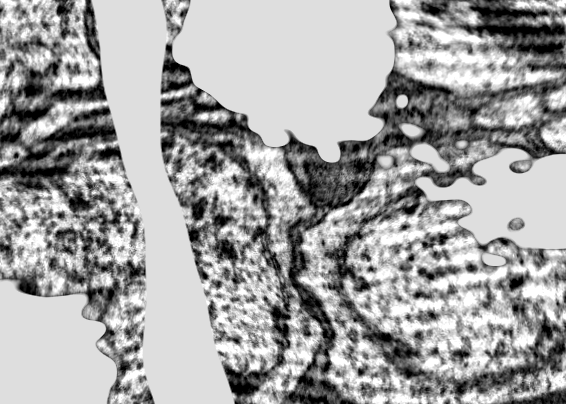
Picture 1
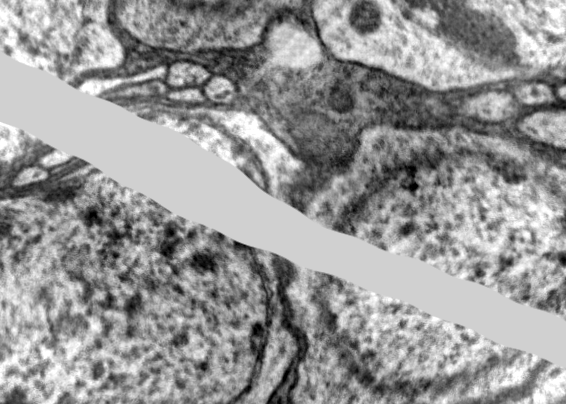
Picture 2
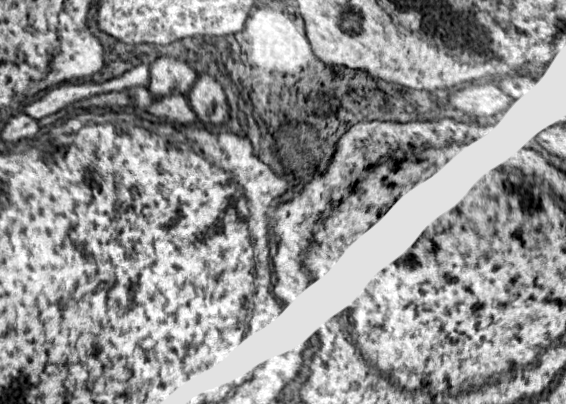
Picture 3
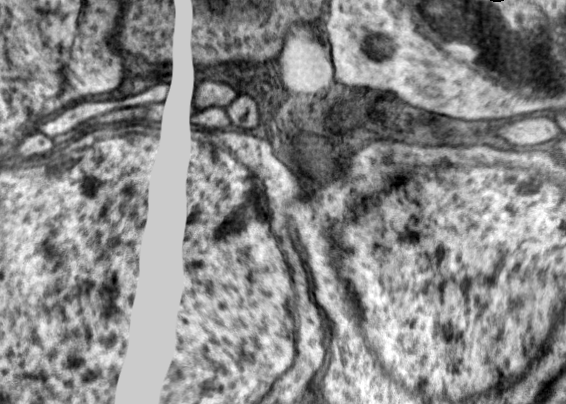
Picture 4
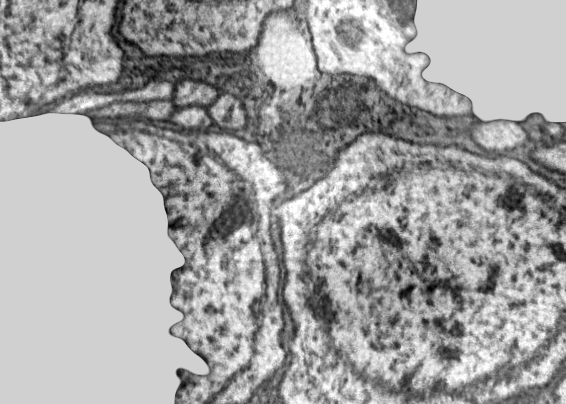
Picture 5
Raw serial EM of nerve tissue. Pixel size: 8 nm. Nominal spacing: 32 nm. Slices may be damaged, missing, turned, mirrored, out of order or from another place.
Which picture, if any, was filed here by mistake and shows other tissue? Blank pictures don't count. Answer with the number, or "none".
none

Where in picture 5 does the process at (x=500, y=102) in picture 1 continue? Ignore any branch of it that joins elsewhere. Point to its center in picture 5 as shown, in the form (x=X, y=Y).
(x=492, y=133)

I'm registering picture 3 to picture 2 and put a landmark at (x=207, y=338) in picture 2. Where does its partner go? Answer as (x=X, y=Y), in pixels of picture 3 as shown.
(x=194, y=316)

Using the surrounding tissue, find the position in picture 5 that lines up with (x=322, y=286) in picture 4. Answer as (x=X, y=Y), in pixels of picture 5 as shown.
(x=293, y=286)

